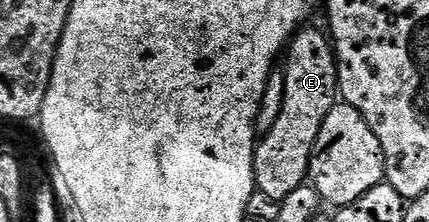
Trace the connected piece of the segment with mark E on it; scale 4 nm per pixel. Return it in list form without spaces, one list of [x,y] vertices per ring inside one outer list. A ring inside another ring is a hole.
[[[306,29],[295,32],[285,54],[283,107],[279,118],[270,131],[257,142],[254,150],[254,184],[257,192],[262,193],[273,203],[281,203],[285,197],[292,195],[301,185],[307,184],[310,171],[310,156],[314,150],[316,139],[320,135],[320,127],[324,127],[324,119],[328,111],[332,111],[339,100],[338,92],[338,59],[331,38],[318,29]]]

